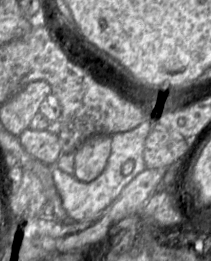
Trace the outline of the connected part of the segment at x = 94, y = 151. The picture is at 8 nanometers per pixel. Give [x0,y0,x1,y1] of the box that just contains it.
[74,134,111,182]

